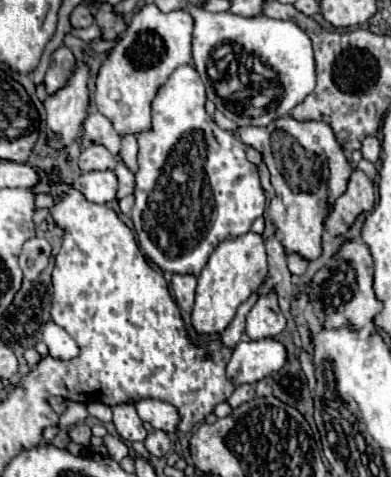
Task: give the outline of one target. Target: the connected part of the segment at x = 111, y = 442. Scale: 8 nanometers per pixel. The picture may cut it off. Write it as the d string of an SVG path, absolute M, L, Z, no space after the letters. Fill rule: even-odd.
M106 435L104 437L104 443L106 443L106 448L108 450L108 455L116 461L121 461L123 457L129 455L129 449L127 445L120 439L120 437L114 437L114 435Z

